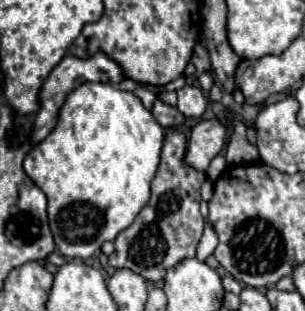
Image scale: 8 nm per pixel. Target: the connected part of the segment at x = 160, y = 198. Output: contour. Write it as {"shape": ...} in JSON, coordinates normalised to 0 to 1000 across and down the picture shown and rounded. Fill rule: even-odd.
{"shape":[[[551,421],[544,460],[531,473],[525,531],[498,576],[498,633],[485,659],[446,691],[426,730],[413,730],[380,768],[380,826],[361,826],[361,852],[380,865],[433,865],[479,904],[518,910],[538,897],[544,865],[570,859],[597,833],[643,820],[643,788],[662,762],[669,704],[656,691],[656,595],[675,563],[610,537],[597,505],[610,492],[610,441],[590,421]]]}

